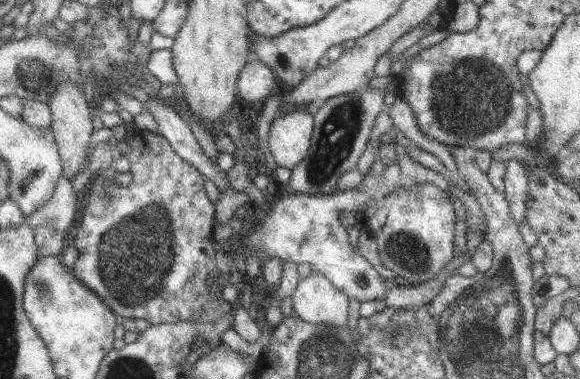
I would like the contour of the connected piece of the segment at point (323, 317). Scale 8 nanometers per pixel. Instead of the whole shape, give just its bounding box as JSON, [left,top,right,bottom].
[291,271,348,329]

